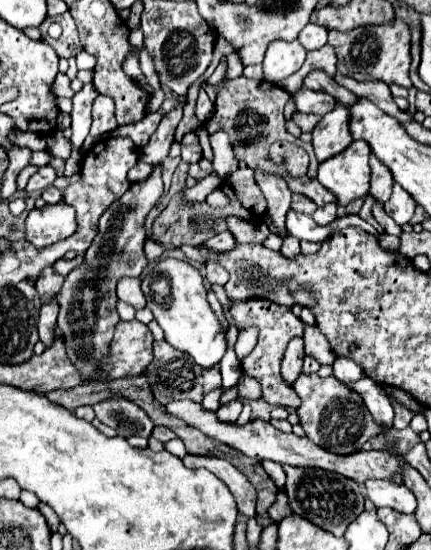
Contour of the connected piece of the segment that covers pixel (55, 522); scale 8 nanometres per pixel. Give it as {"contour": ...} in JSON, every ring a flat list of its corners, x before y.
{"contour":[[40,502,40,504,38,505,38,510,40,510,40,512,46,518,46,521,51,531,57,532,60,519,58,518,54,510,52,510,52,508,49,507,49,505,43,502]]}

